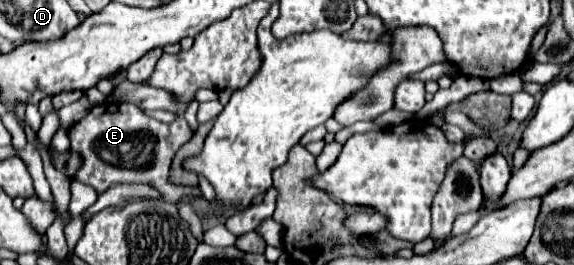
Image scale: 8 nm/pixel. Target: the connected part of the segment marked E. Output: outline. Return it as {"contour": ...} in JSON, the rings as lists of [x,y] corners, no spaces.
{"contour":[[[111,102],[109,106],[95,106],[83,120],[69,128],[71,148],[83,156],[83,166],[75,178],[93,186],[97,194],[103,194],[113,184],[147,184],[173,204],[185,196],[203,198],[199,186],[169,184],[169,168],[173,156],[187,140],[191,140],[191,136],[191,128],[183,116],[171,124],[163,124],[143,114],[133,104]]]}

